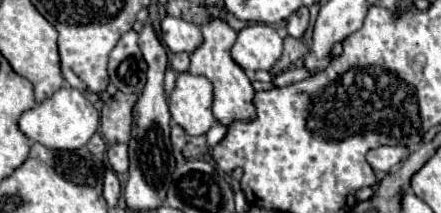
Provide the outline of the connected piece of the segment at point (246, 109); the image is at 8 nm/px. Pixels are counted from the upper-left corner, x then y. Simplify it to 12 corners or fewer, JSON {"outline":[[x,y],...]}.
{"outline":[[221,18],[201,24],[189,72],[213,84],[225,126],[253,120],[253,90],[229,54],[237,32]]}

